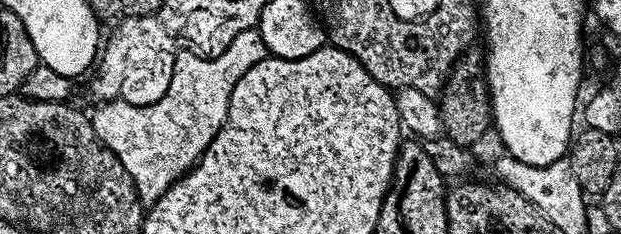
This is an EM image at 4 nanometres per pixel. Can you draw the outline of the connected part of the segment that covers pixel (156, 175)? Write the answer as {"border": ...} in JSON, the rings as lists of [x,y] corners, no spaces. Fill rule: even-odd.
{"border":[[[258,29],[246,30],[238,34],[222,54],[204,56],[184,52],[175,55],[171,83],[161,100],[148,106],[134,106],[118,100],[104,102],[96,114],[90,115],[99,139],[121,164],[125,164],[125,172],[133,176],[133,184],[144,207],[151,207],[203,157],[227,118],[237,80],[268,54]]]}

